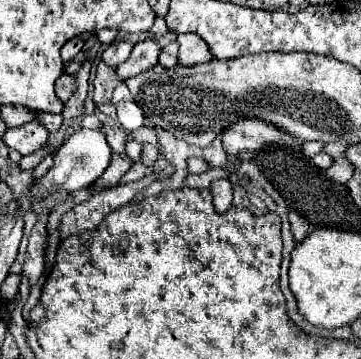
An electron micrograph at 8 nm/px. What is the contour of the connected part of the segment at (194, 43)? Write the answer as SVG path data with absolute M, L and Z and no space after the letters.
M179 34L179 64L181 66L195 66L203 62L211 62L213 56L207 48L207 42L199 38L199 34Z

